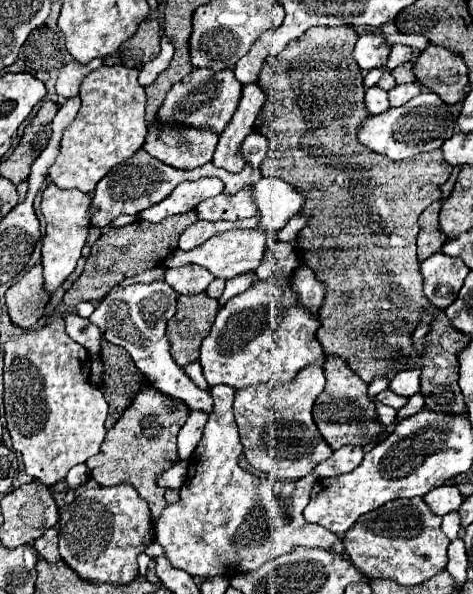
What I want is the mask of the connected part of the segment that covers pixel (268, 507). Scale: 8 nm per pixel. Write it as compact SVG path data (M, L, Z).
M216 385L212 387L214 397L214 411L208 417L208 423L204 427L204 435L198 443L198 449L194 449L190 463L188 463L188 479L184 487L180 489L180 501L174 505L166 505L160 519L156 521L156 541L166 549L166 559L178 567L188 571L190 575L198 577L228 577L238 573L248 573L252 569L258 569L264 565L264 561L270 561L274 557L280 557L294 547L318 547L336 555L344 553L344 541L334 535L332 531L310 525L304 521L304 507L310 501L310 489L318 477L338 477L356 469L364 457L362 447L346 445L338 451L334 451L328 461L320 463L316 469L316 475L304 477L300 481L268 481L260 479L238 465L238 457L242 453L242 443L238 437L238 427L232 415L232 401L234 401L234 389L228 385Z

